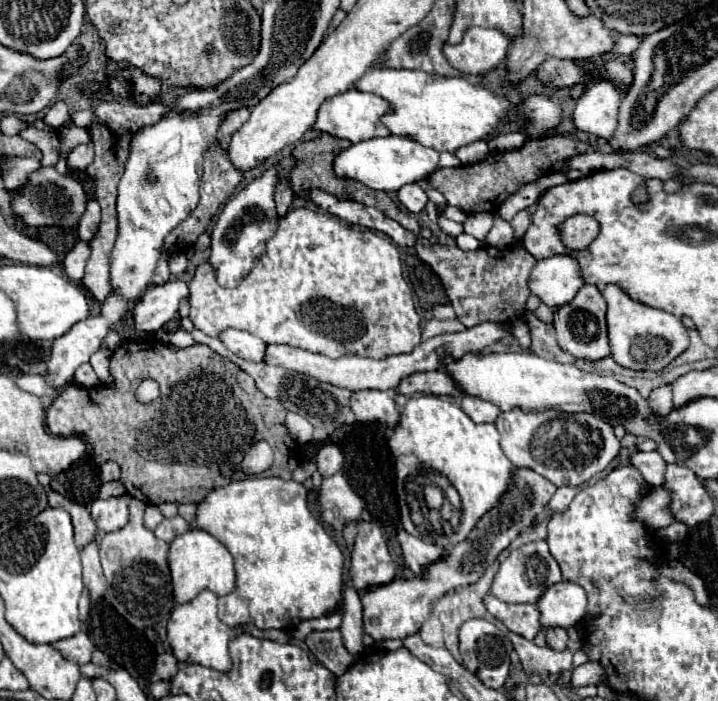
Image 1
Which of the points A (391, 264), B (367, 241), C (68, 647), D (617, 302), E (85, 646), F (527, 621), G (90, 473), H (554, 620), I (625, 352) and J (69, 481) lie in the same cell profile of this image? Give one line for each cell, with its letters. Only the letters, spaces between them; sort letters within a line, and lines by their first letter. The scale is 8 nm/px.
A B
C E
D I
F
G J
H

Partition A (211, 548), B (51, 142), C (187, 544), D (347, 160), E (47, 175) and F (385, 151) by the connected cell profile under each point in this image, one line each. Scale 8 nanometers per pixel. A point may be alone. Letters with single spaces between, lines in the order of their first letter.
A C
B
D F
E

